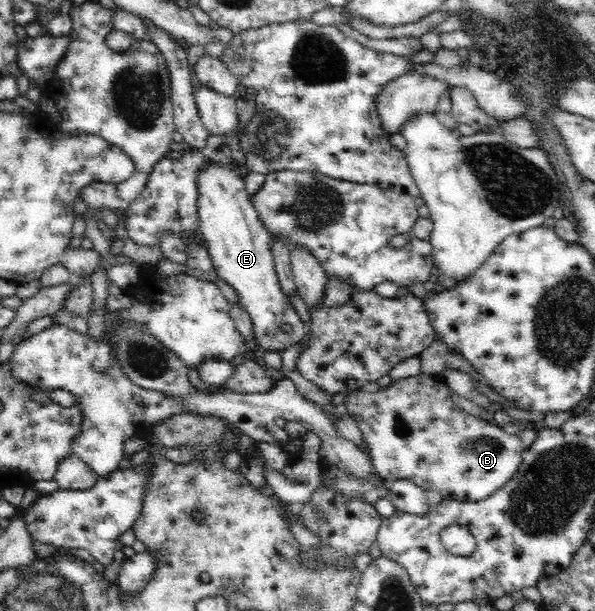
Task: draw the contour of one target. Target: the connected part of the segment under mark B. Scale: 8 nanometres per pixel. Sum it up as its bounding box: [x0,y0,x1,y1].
[346,373,524,502]

